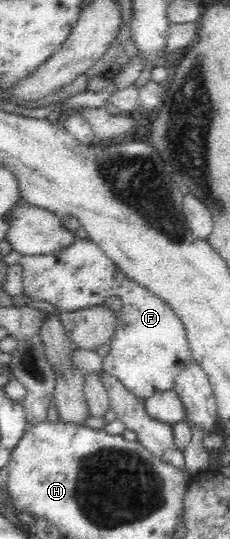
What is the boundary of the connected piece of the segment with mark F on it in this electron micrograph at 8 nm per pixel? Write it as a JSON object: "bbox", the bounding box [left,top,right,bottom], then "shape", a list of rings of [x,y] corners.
{"bbox":[18,235,193,401],"shape":[[[84,235],[76,236],[67,247],[55,253],[22,255],[18,263],[22,265],[24,273],[23,287],[18,291],[31,299],[51,303],[60,313],[71,313],[102,304],[107,297],[115,296],[121,300],[122,310],[117,315],[118,324],[114,338],[109,343],[110,351],[103,359],[102,371],[115,377],[134,397],[145,401],[156,392],[175,389],[175,381],[183,373],[183,368],[193,363],[185,325],[172,307],[145,286],[127,277],[96,243]]]}

